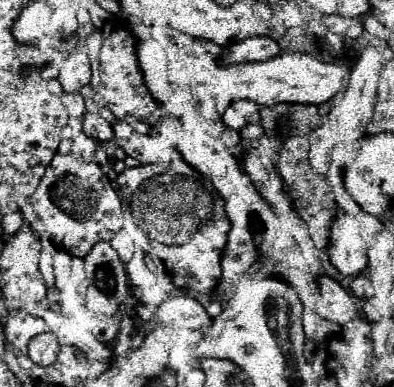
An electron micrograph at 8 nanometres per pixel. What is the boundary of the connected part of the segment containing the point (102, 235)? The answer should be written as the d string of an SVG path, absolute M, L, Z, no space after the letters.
M55 153L31 195L31 203L39 227L47 227L47 233L51 233L61 249L79 257L85 257L95 241L109 241L123 227L119 193L107 183L101 165L81 161L81 157L73 157L71 153Z

